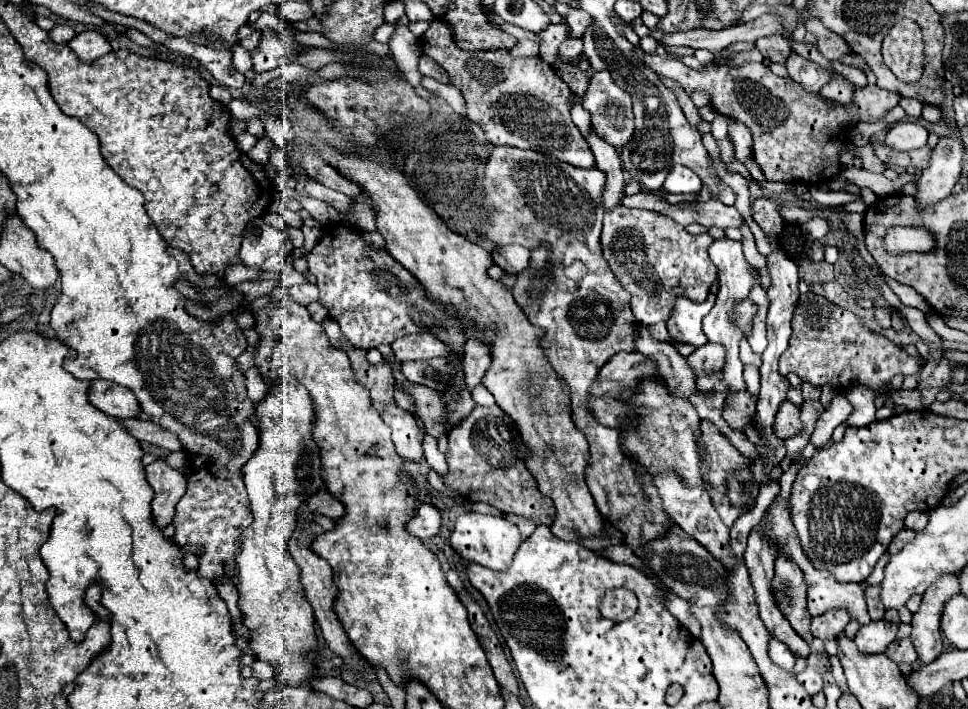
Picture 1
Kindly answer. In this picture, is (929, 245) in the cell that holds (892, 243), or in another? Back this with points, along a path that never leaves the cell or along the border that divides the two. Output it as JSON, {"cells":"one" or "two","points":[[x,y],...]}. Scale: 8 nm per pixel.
{"cells":"one","points":[[911,241]]}

